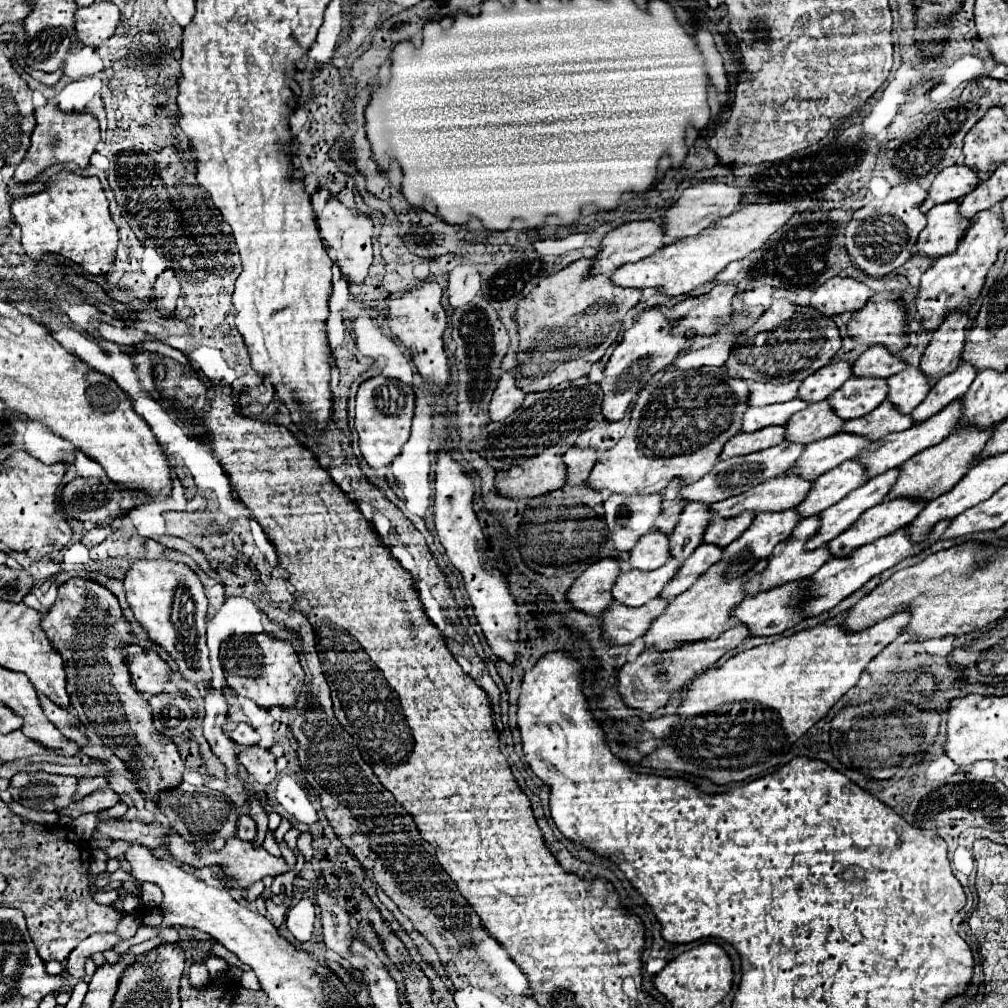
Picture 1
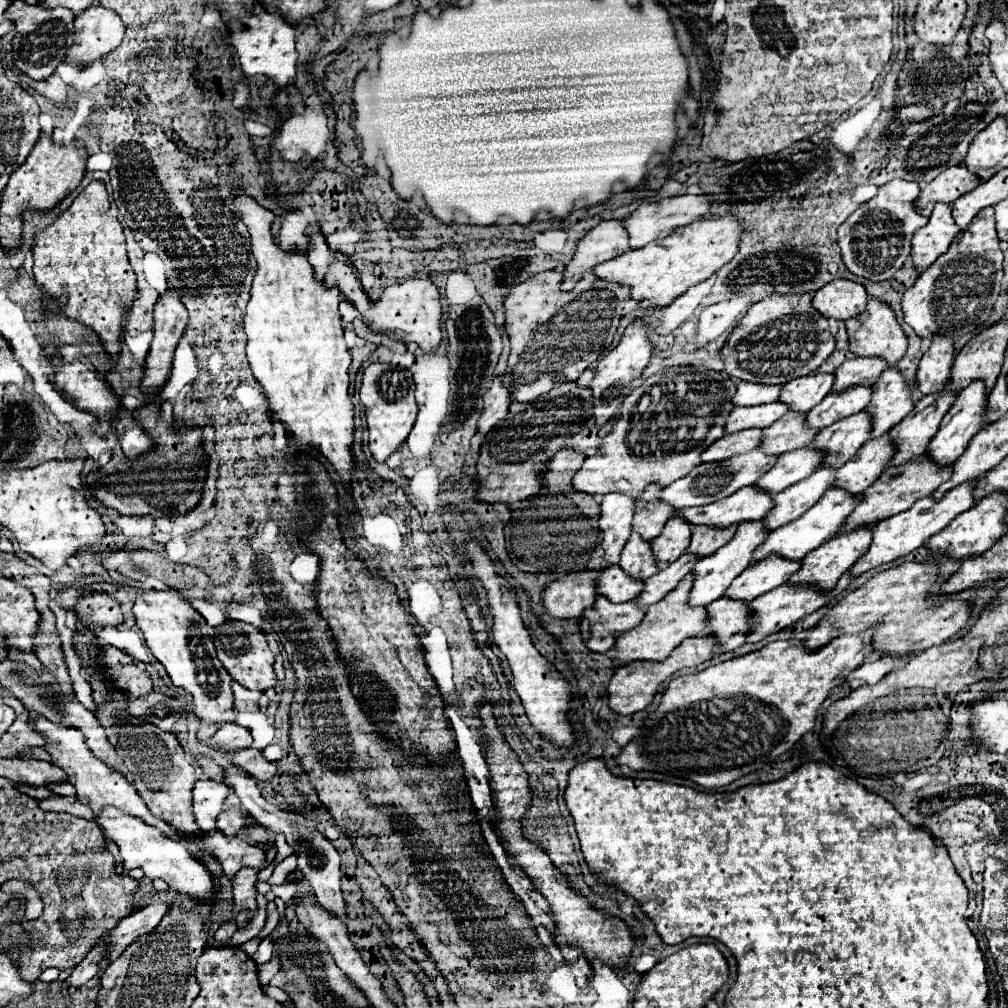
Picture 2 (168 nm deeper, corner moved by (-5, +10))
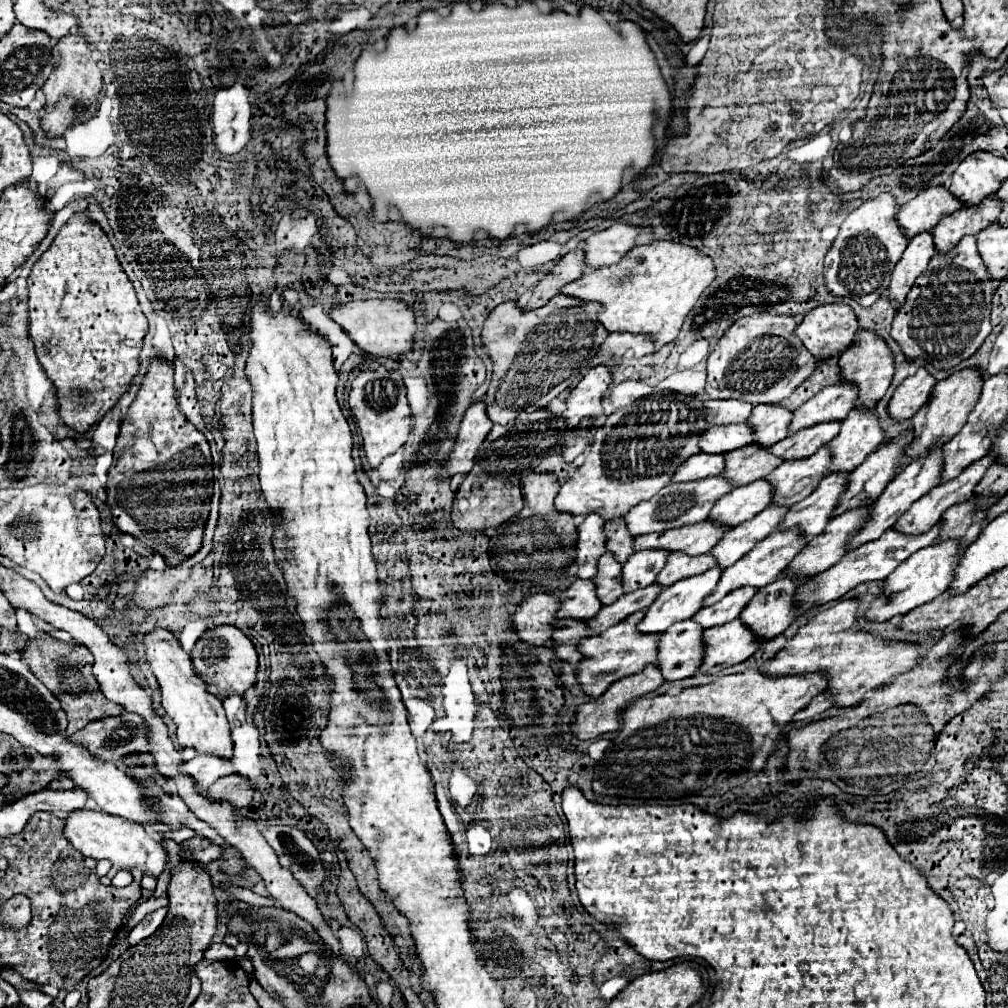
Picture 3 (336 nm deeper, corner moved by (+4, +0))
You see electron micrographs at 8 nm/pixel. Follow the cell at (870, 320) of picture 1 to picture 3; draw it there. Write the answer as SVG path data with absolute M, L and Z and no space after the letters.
M859 329L853 341L853 347L849 351L843 351L839 357L839 367L841 367L841 377L845 381L855 381L859 385L859 399L857 405L873 409L875 403L885 395L891 379L893 379L893 351L889 345L875 333L867 329Z

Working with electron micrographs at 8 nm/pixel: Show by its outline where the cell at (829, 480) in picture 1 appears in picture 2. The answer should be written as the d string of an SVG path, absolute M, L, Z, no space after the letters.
M832 467L816 469L810 477L774 495L774 507L762 519L766 531L774 531L780 525L798 519L806 509L810 509L810 505L814 505L822 497L822 493L834 483L834 473L836 469Z

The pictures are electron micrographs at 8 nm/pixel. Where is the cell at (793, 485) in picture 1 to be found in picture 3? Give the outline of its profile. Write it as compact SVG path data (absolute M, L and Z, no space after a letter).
M693 523L693 527L677 527L665 533L649 533L639 535L635 539L635 551L639 549L667 549L667 551L683 551L687 555L703 555L709 553L721 535L731 531L729 527L717 527L717 523Z

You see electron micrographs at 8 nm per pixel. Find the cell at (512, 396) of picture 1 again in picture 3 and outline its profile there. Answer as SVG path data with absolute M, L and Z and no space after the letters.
M475 401L469 407L469 411L465 413L463 421L461 421L453 453L447 459L445 477L451 477L455 473L467 475L471 471L473 459L477 455L477 449L483 443L483 439L487 437L487 433L491 431L491 427L493 427L493 423L487 417L485 403L483 401Z

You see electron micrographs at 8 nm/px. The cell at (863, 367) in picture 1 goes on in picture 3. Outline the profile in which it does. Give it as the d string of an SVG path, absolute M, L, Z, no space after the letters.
M835 383L823 387L817 395L813 395L807 403L803 403L791 421L789 433L795 433L803 427L823 423L823 421L841 421L855 407L857 401L857 385L855 383Z

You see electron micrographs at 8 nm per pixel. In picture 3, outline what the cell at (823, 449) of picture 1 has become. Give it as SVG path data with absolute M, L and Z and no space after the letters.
M757 479L745 487L737 487L729 495L723 495L709 513L709 519L735 527L743 521L753 519L759 511L763 511L771 503L773 503L773 485L767 479Z

